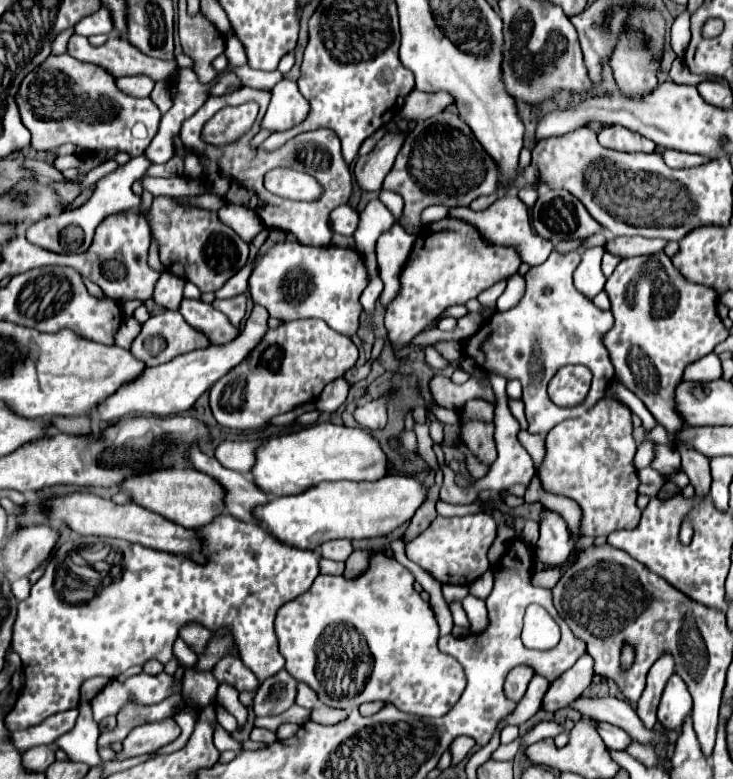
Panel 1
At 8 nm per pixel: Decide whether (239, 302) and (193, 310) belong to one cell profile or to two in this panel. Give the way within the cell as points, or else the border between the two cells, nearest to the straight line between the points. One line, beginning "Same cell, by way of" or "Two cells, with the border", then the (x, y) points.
Two cells, with the border (212, 303), (215, 309), (218, 309), (219, 311), (221, 311), (221, 313), (224, 313), (229, 318), (229, 321), (231, 321), (231, 323), (238, 328)

